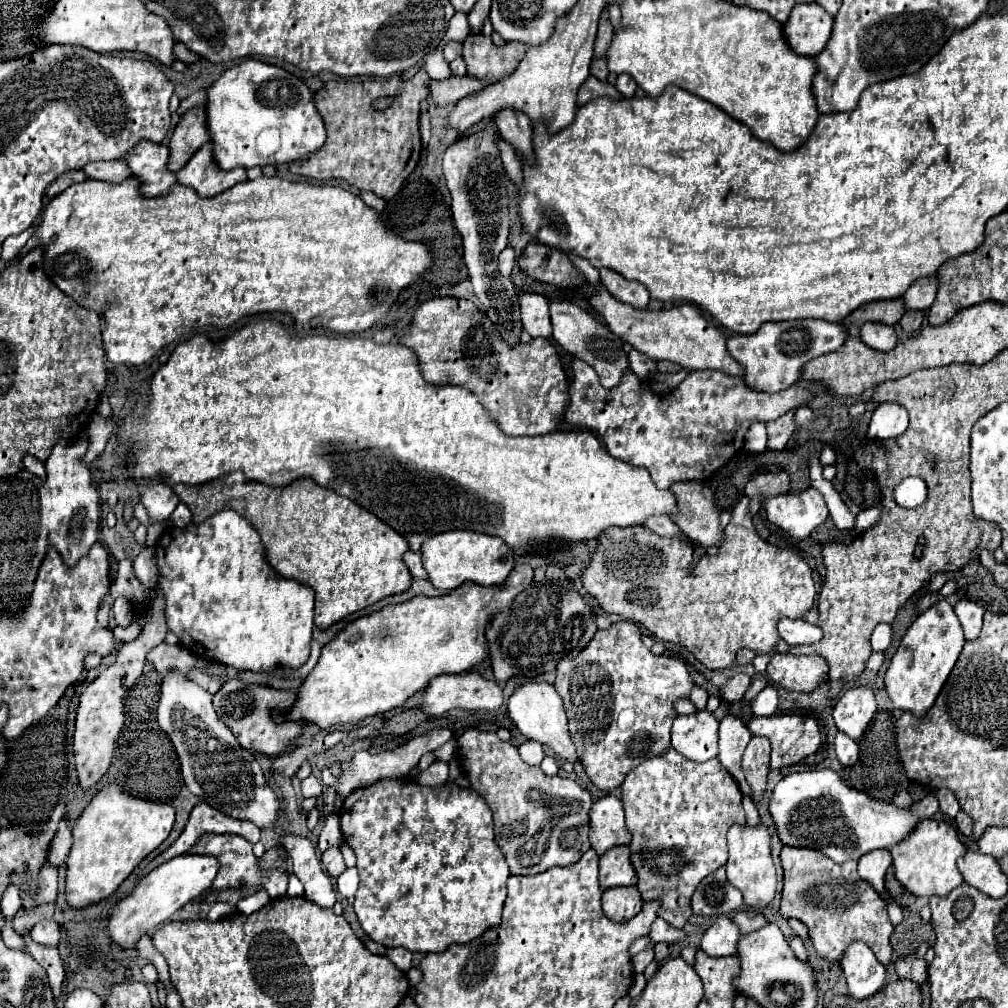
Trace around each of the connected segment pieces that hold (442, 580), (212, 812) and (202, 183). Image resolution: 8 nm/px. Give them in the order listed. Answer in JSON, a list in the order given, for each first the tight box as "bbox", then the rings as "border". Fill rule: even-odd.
[{"bbox":[421,531,515,591],"border":[[[447,531],[427,539],[421,547],[423,567],[429,573],[429,581],[443,591],[453,591],[463,583],[477,585],[503,585],[511,569],[515,567],[513,551],[503,539],[475,531]]]},{"bbox":[143,803,261,875],"border":[[[199,803],[191,811],[191,817],[189,817],[181,837],[165,853],[161,853],[155,861],[151,861],[149,867],[143,871],[143,875],[149,873],[151,869],[155,869],[157,865],[165,863],[177,855],[183,855],[191,847],[191,843],[195,843],[203,833],[233,833],[233,835],[241,835],[243,839],[247,839],[253,845],[261,837],[261,829],[255,823],[243,821],[243,819],[233,819],[233,817],[209,807],[207,803]]]},{"bbox":[177,143,247,197],"border":[[[205,143],[187,163],[183,169],[177,171],[177,183],[191,185],[197,195],[201,197],[215,197],[237,183],[247,181],[244,168],[225,171],[217,167],[211,155],[211,143]]]}]

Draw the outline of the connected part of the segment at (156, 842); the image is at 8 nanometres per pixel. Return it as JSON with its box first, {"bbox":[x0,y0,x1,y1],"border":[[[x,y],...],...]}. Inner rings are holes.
{"bbox":[65,785,175,911],"border":[[[117,785],[101,789],[71,829],[73,845],[67,855],[65,883],[65,895],[71,909],[83,911],[93,903],[107,899],[131,871],[169,837],[173,821],[175,809],[171,805],[135,799]]]}

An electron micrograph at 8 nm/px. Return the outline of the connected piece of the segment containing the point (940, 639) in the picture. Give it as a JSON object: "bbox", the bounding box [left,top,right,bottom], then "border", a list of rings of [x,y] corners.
{"bbox":[885,599,965,717],"border":[[[945,599],[929,607],[925,613],[917,615],[917,619],[903,635],[901,645],[893,655],[885,673],[885,689],[893,705],[917,717],[923,717],[935,703],[943,683],[947,681],[955,661],[959,659],[963,643],[965,643],[963,627],[951,603],[947,603]]]}

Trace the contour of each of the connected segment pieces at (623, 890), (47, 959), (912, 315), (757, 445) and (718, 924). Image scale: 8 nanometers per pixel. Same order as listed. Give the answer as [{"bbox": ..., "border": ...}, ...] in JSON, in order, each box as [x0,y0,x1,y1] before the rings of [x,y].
[{"bbox":[601,887,643,923],"border":[[[613,887],[603,893],[601,901],[603,913],[615,923],[625,923],[633,919],[643,907],[637,887]]]},{"bbox":[21,931,63,999],"border":[[[29,931],[21,935],[25,939],[25,949],[27,953],[31,953],[47,971],[49,975],[49,983],[51,983],[51,989],[53,989],[53,995],[55,999],[61,997],[61,983],[63,983],[63,963],[61,963],[61,957],[59,957],[59,949],[57,947],[45,947],[45,945],[37,945]]]},{"bbox":[901,311,923,333],"border":[[[909,311],[909,313],[905,313],[903,317],[901,317],[901,327],[903,327],[903,331],[907,331],[907,333],[915,333],[915,331],[919,331],[921,329],[921,325],[923,325],[923,313],[921,311]]]},{"bbox":[745,423,767,453],"border":[[[765,423],[755,425],[747,431],[745,435],[745,449],[747,451],[755,451],[755,453],[763,453],[765,451],[765,443],[767,443],[767,431],[765,431]]]},{"bbox":[701,917,739,957],"border":[[[717,917],[715,923],[705,931],[701,939],[701,949],[711,957],[737,955],[739,937],[739,927],[729,917]]]}]

